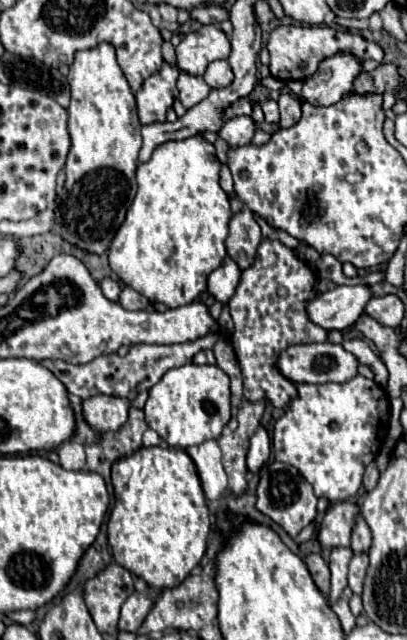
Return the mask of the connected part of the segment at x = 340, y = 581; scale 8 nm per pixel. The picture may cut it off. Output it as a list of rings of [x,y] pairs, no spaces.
[[[335,548],[331,550],[331,560],[329,560],[329,568],[331,568],[331,590],[329,590],[329,604],[333,606],[343,588],[347,586],[347,566],[351,560],[353,552],[349,548]]]

